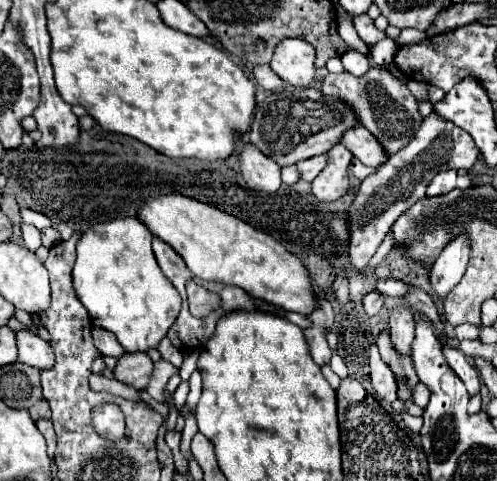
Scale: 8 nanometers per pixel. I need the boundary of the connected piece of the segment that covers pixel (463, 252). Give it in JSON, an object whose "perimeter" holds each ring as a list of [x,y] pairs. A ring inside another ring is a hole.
{"perimeter":[[[460,234],[458,238],[450,240],[438,260],[432,266],[432,288],[438,292],[438,296],[446,298],[446,294],[462,280],[466,266],[470,258],[470,240],[466,234]]]}

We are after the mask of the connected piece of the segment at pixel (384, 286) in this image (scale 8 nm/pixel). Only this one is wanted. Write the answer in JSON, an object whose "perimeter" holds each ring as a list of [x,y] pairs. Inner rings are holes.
{"perimeter":[[[378,280],[378,286],[376,286],[384,296],[390,296],[390,298],[406,298],[410,288],[404,284],[404,282],[398,282],[398,280]]]}

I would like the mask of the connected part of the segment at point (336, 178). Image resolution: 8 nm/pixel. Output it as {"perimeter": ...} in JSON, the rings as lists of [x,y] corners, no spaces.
{"perimeter":[[[338,144],[330,152],[330,162],[322,174],[318,174],[312,182],[312,194],[320,202],[340,200],[348,192],[348,166],[352,160],[352,152]]]}

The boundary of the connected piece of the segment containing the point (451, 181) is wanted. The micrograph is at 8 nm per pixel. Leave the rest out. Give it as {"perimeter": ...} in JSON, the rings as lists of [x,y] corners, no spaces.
{"perimeter":[[[454,170],[438,172],[428,186],[428,196],[440,196],[440,194],[446,194],[454,188],[456,188],[456,172]]]}

